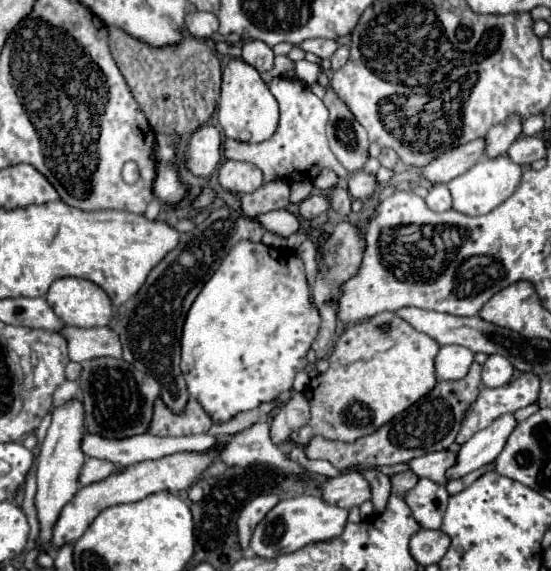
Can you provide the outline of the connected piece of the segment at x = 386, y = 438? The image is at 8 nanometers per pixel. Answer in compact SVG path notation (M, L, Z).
M472 362L470 372L462 380L454 382L438 382L424 398L420 398L414 406L404 410L402 414L394 416L390 422L380 426L374 434L368 434L366 438L358 438L356 442L334 442L326 440L322 436L310 438L310 442L304 446L306 458L314 460L328 460L338 470L344 470L348 466L364 466L364 468L378 468L378 466L394 466L400 462L408 462L412 458L424 456L428 452L448 450L450 444L456 440L456 434L460 430L460 422L464 418L464 412L468 406L476 400L480 390L480 370L482 366L478 362Z

